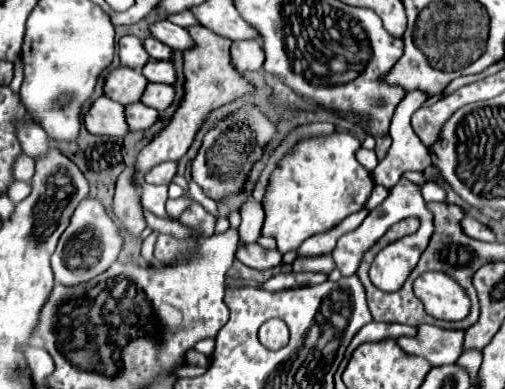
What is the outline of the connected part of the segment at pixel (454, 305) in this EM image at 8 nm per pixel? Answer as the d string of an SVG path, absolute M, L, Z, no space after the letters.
M427 272L413 282L415 296L423 302L427 314L441 320L463 320L471 310L465 290L445 272Z

